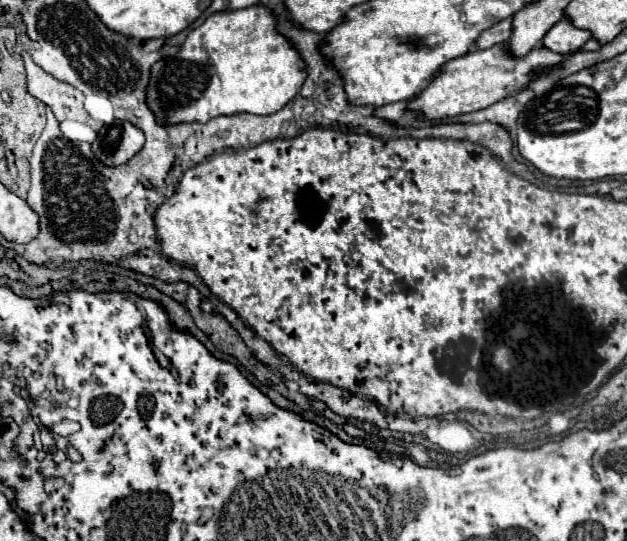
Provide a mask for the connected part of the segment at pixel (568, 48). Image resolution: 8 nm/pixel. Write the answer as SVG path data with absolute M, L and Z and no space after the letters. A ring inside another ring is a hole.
M562 18L558 20L550 30L548 34L544 36L542 44L546 48L550 48L552 52L560 52L560 54L574 54L582 48L582 44L592 38L592 32L588 30L582 30L582 28L576 28L570 18Z

